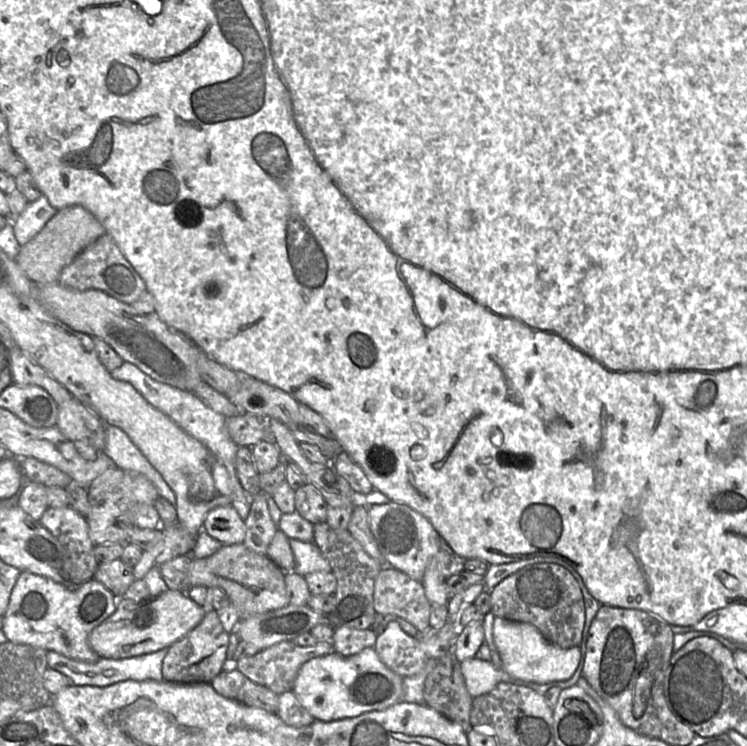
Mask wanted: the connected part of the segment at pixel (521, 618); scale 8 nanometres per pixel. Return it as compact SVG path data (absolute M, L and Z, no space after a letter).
M553 555L528 557L530 564L509 575L490 591L495 617L534 625L554 645L567 649L579 646L585 623L582 578L567 562Z

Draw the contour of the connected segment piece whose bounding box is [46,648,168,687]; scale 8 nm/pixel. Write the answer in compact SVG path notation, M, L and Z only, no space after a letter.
M164 648L155 652L123 659L108 659L100 657L94 663L71 659L54 651L47 651L46 660L48 667L55 669L67 676L70 679L71 684L77 686L89 685L105 687L125 680L162 681L162 662L167 651L168 649Z

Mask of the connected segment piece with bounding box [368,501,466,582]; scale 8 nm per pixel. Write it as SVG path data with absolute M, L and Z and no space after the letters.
M391 501L372 505L368 508L368 517L370 529L388 566L419 582L431 558L437 560L439 572L445 579L465 570L466 559L450 548L426 517L409 506Z

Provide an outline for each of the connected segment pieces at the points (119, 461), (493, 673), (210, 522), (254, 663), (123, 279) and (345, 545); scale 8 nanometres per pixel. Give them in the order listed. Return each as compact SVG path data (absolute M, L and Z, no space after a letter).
M109 424L105 425L104 453L122 470L138 472L146 476L156 487L159 495L175 506L174 492L120 428Z
M475 657L460 663L461 673L468 693L472 698L492 690L499 682L499 672L491 661Z
M232 504L211 509L203 522L203 529L224 544L244 543L245 523Z
M282 641L253 655L237 660L237 670L251 681L265 686L277 695L291 691L295 678L301 666L316 657L328 655L333 652L331 642L317 642L313 646L301 647L293 641Z
M104 234L84 248L73 261L65 266L59 276L59 282L78 291L101 290L118 301L131 305L146 291L141 276L123 255L109 234Z
M326 521L314 524L313 542L331 566L337 580L335 607L330 612L332 628L349 627L357 630L371 628L376 611L373 604L374 585L383 566L370 557L348 529L333 529Z

